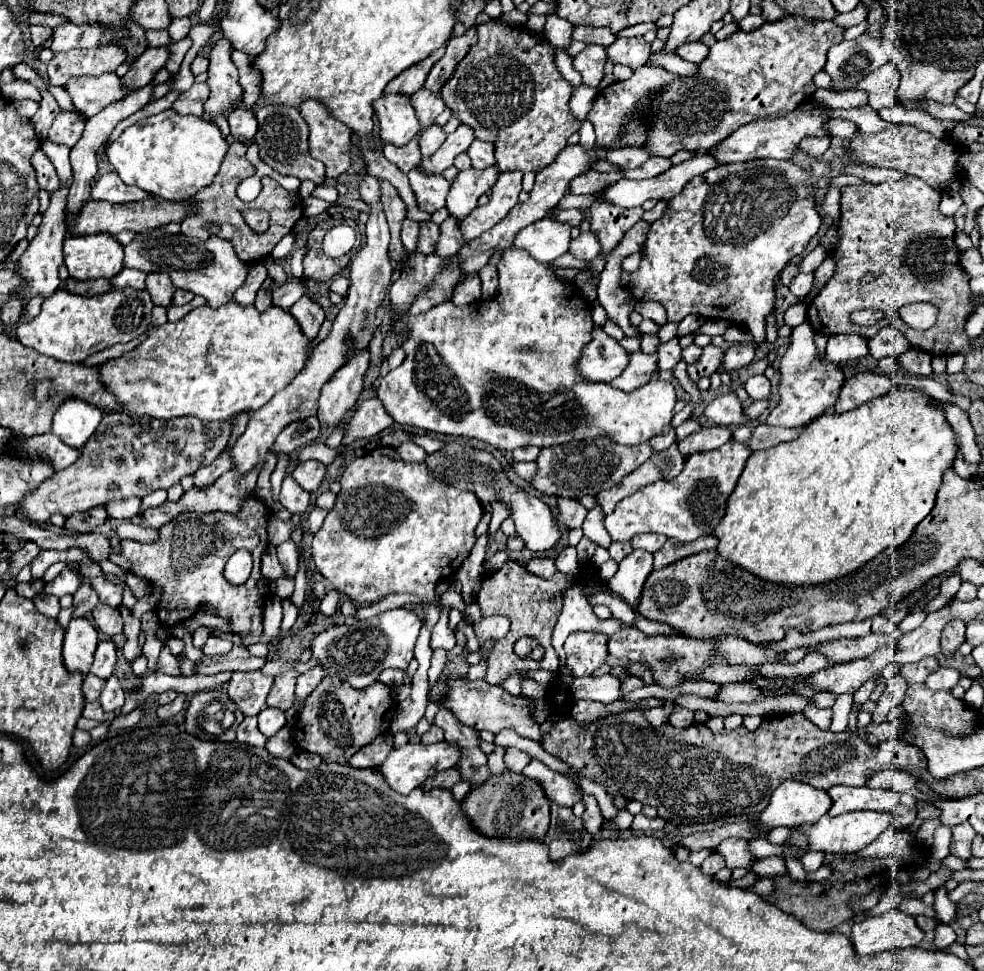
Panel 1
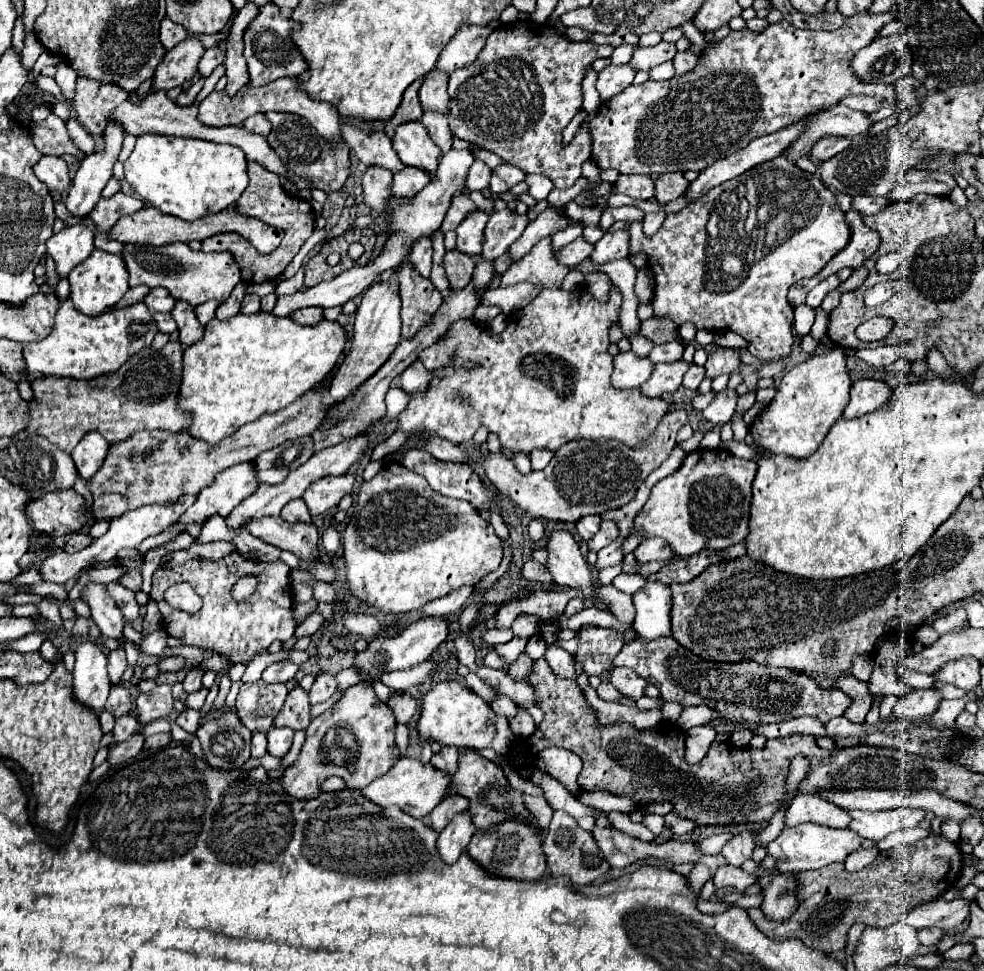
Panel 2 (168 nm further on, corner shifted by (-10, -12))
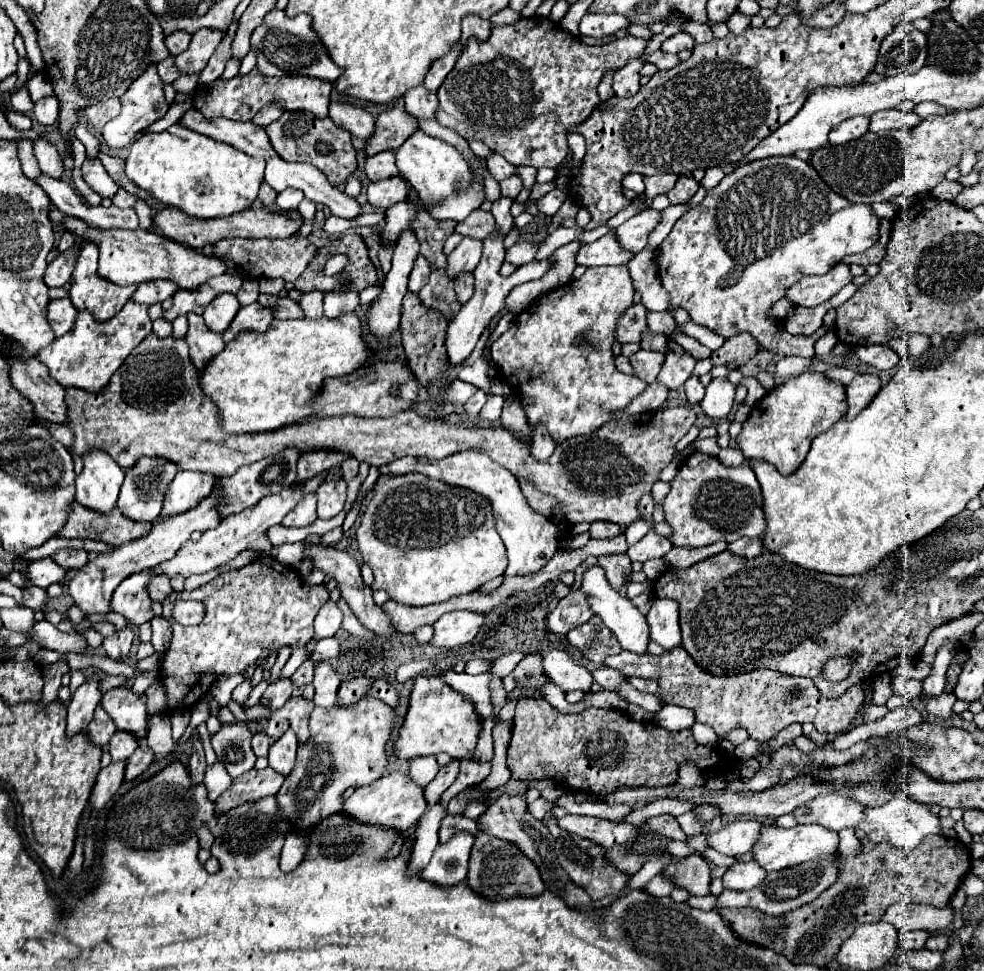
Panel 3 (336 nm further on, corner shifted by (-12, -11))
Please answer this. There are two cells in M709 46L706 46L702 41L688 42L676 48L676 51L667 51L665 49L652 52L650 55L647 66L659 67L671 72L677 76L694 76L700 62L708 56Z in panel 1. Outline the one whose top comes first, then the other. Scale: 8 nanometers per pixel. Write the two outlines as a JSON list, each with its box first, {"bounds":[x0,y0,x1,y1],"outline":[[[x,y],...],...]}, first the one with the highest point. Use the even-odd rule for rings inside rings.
[{"bounds":[675,41,709,65],"outline":[[[702,41],[688,42],[678,46],[675,53],[680,56],[680,59],[699,65],[708,56],[709,46]]]},{"bounds":[647,49,698,76],"outline":[[[665,49],[652,52],[647,66],[665,69],[677,76],[694,76],[698,68],[698,65],[693,62],[680,59],[680,56],[677,56],[675,51],[667,51]]]}]

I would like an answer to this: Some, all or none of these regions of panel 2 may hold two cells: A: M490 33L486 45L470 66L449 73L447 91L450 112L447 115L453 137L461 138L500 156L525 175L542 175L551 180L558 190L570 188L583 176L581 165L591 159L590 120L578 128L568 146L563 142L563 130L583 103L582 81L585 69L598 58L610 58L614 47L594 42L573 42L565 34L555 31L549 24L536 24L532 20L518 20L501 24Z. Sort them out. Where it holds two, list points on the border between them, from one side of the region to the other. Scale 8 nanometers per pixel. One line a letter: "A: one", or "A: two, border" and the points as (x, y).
A: one

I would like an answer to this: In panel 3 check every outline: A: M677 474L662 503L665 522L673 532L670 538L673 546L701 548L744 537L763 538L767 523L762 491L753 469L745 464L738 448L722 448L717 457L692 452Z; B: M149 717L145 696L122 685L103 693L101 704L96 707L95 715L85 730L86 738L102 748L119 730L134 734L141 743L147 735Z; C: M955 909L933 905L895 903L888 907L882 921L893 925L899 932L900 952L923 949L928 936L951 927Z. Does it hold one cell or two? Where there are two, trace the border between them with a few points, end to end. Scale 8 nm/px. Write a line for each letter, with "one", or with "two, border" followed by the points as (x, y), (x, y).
A: two, border (716, 458), (725, 465), (744, 464)
B: two, border (101, 704), (100, 706), (116, 729)
C: two, border (899, 932), (922, 929), (931, 933)

